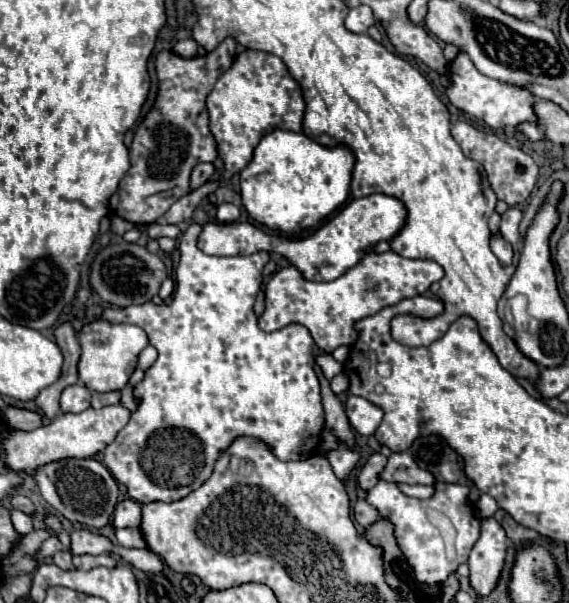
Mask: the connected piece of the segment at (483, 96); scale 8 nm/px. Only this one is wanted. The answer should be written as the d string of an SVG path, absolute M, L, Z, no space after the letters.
M460 53L452 63L450 63L450 69L448 69L448 75L452 79L452 87L448 87L448 97L450 101L462 109L464 113L484 121L488 127L492 129L504 129L508 135L516 133L516 125L522 123L522 121L532 121L536 123L536 117L534 117L534 111L532 111L532 103L534 103L534 97L530 91L526 89L520 89L520 87L510 87L506 83L500 83L496 79L488 79L484 77L470 61L468 55Z

